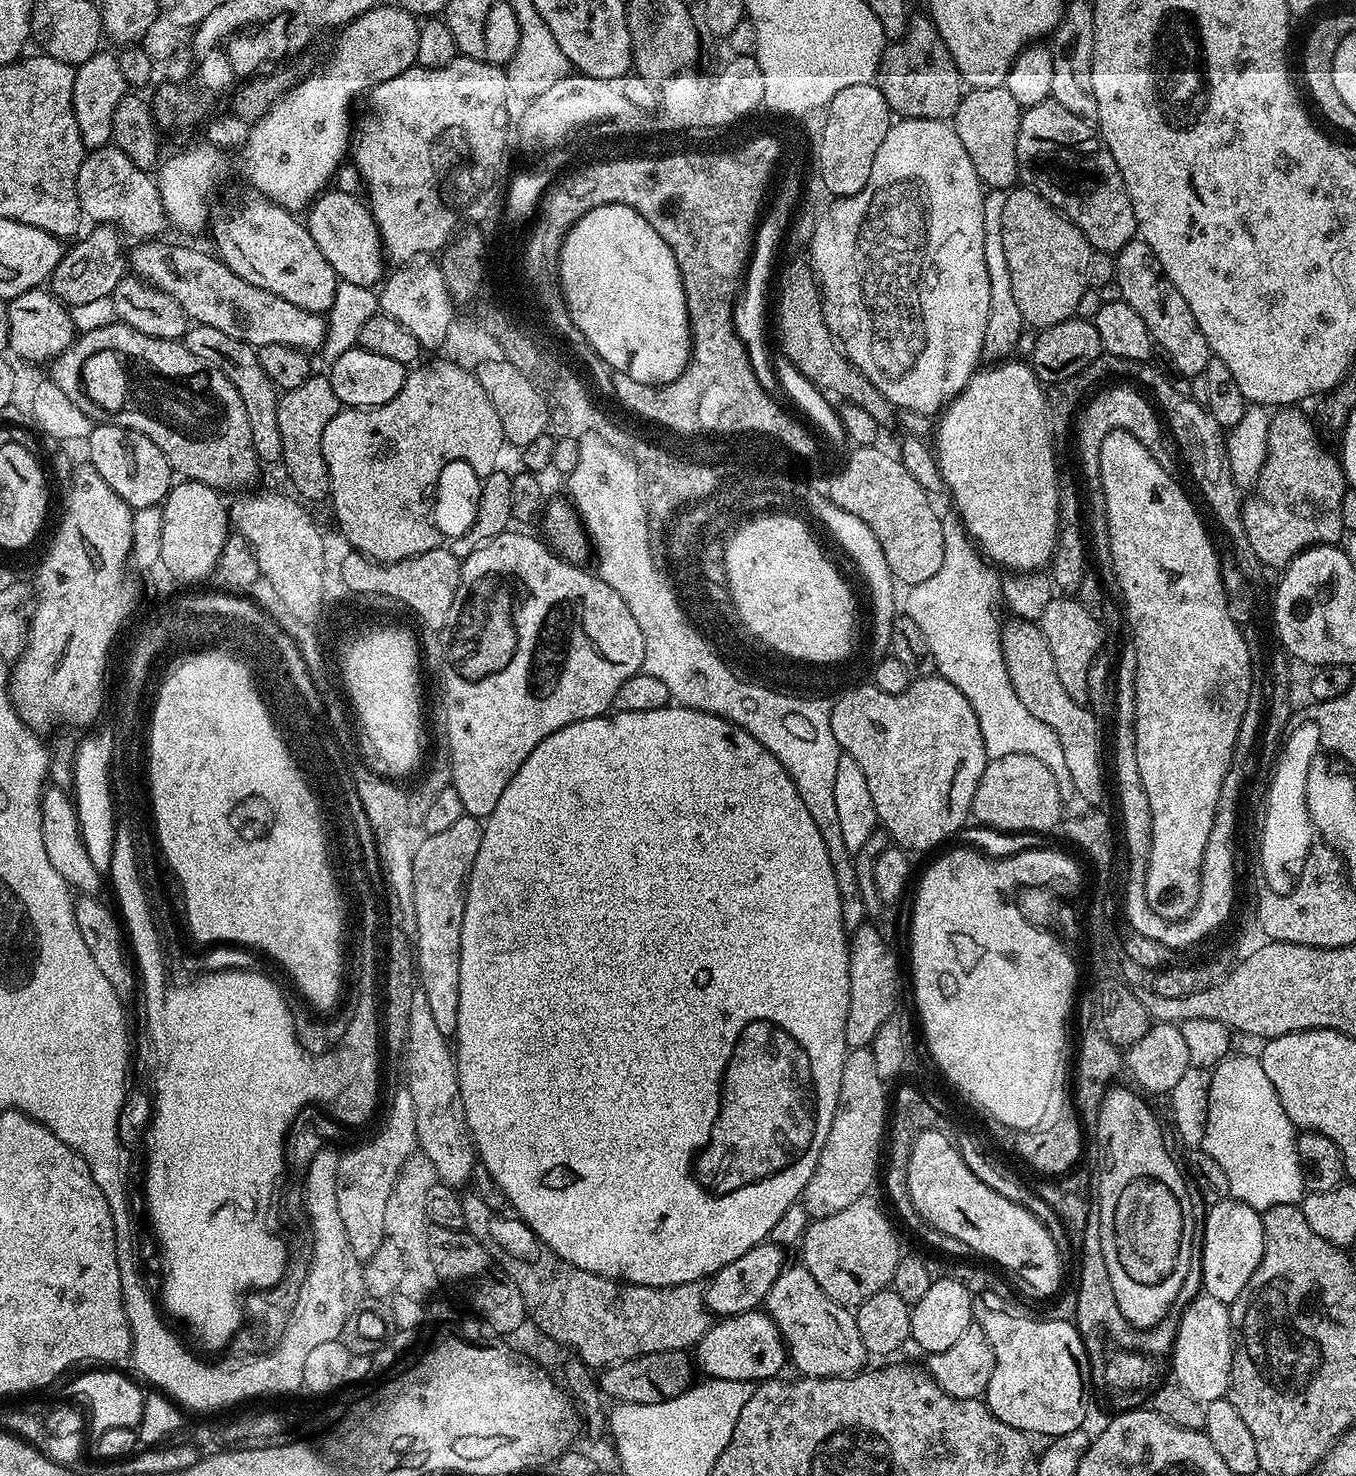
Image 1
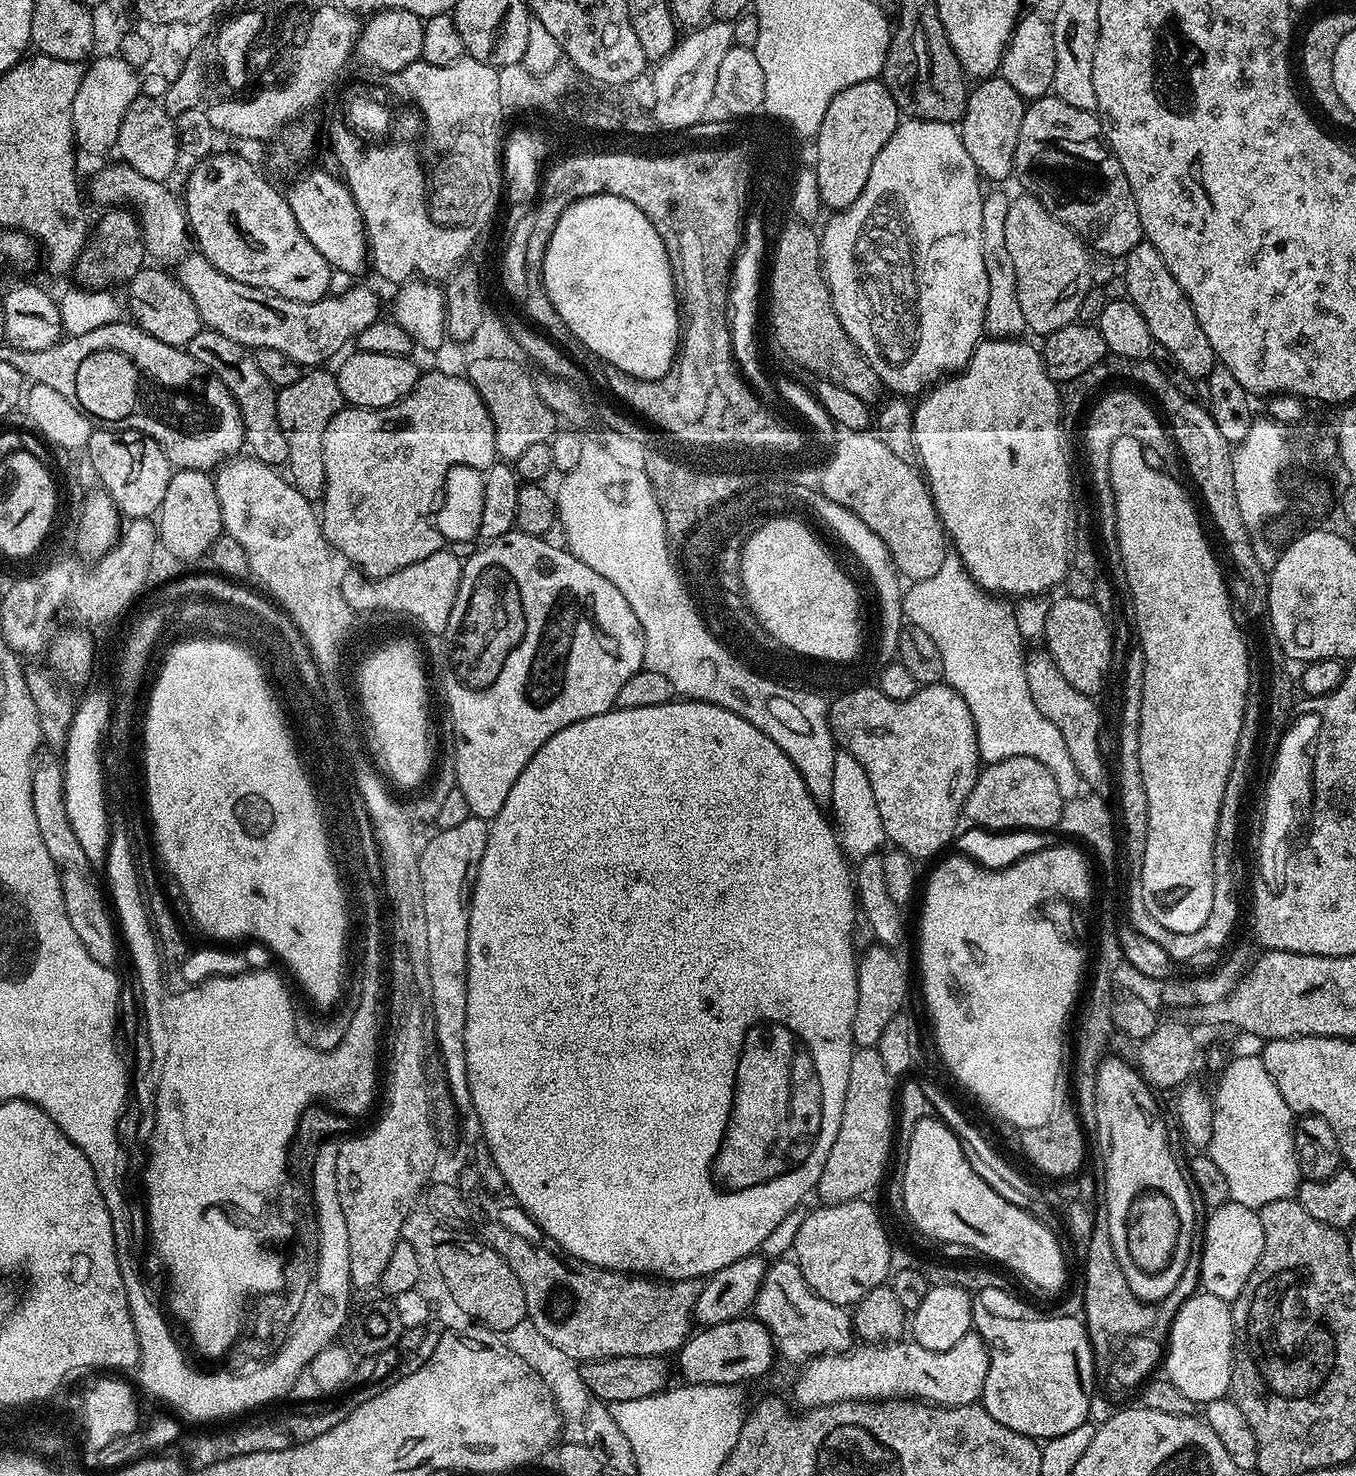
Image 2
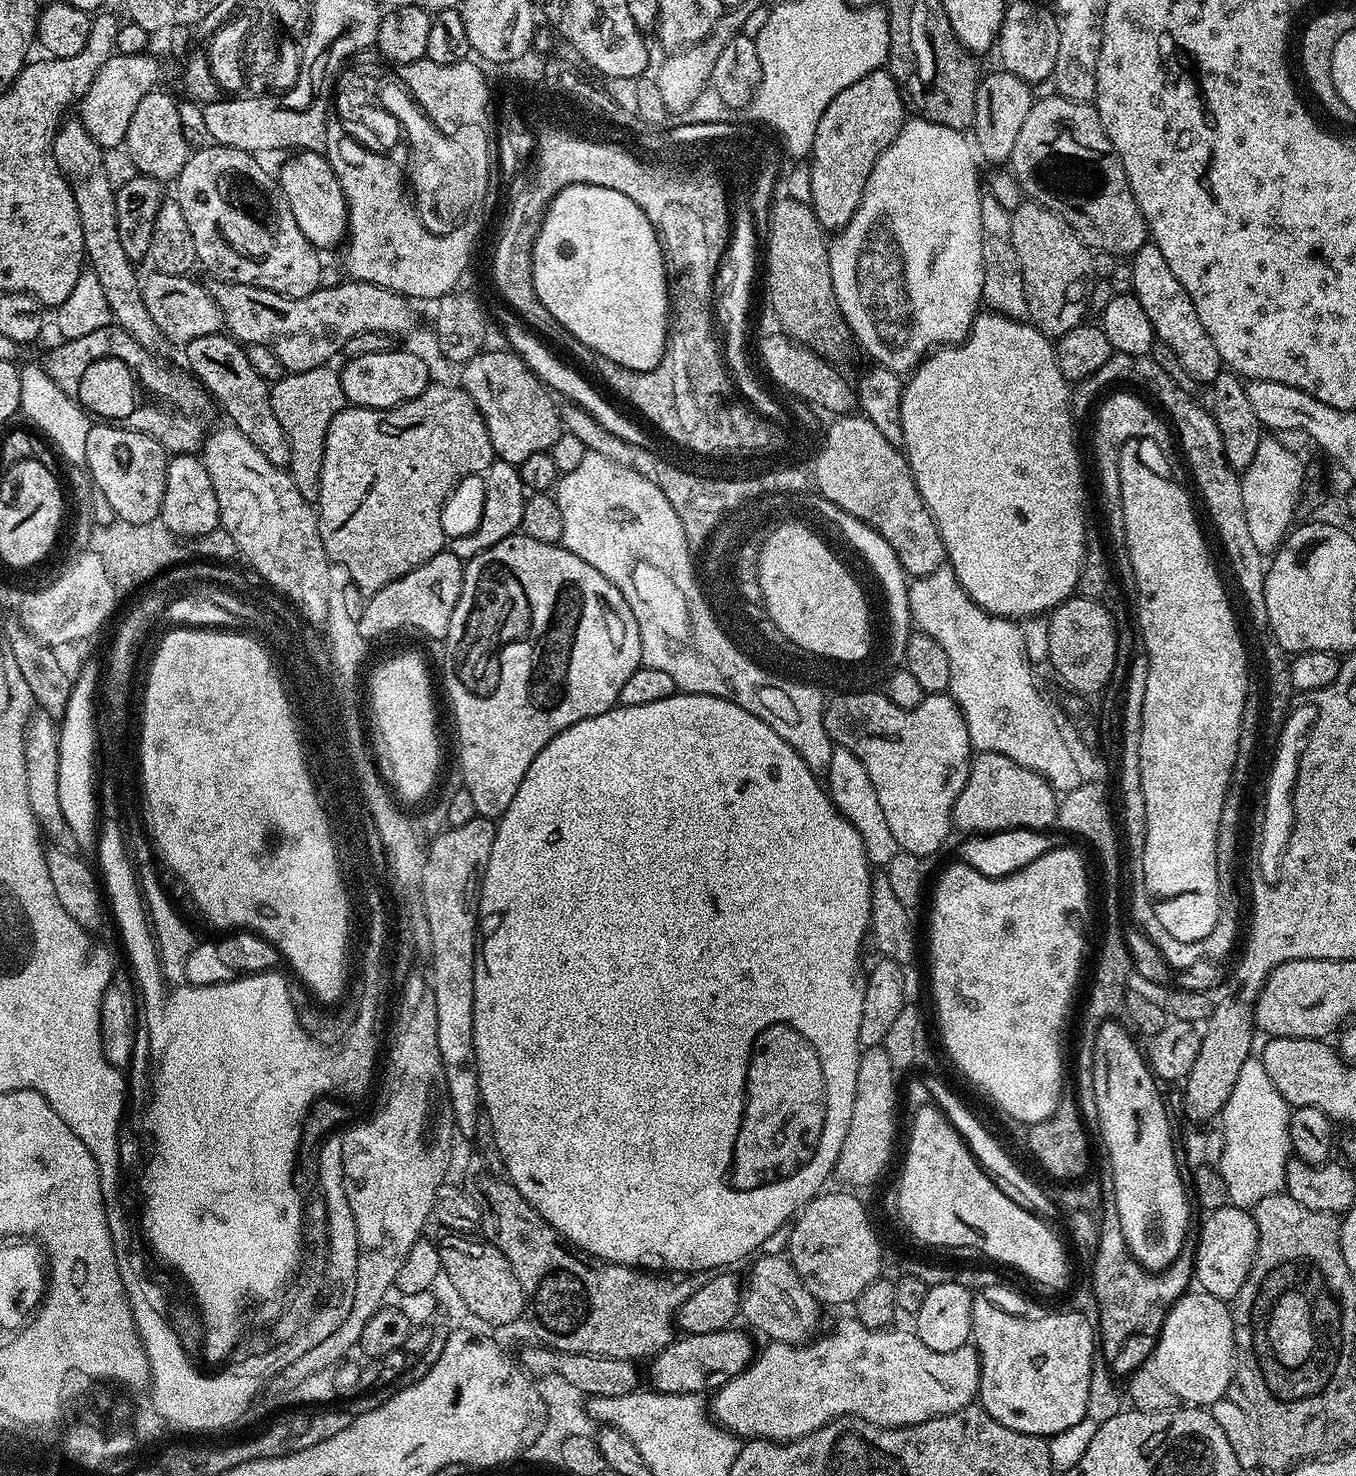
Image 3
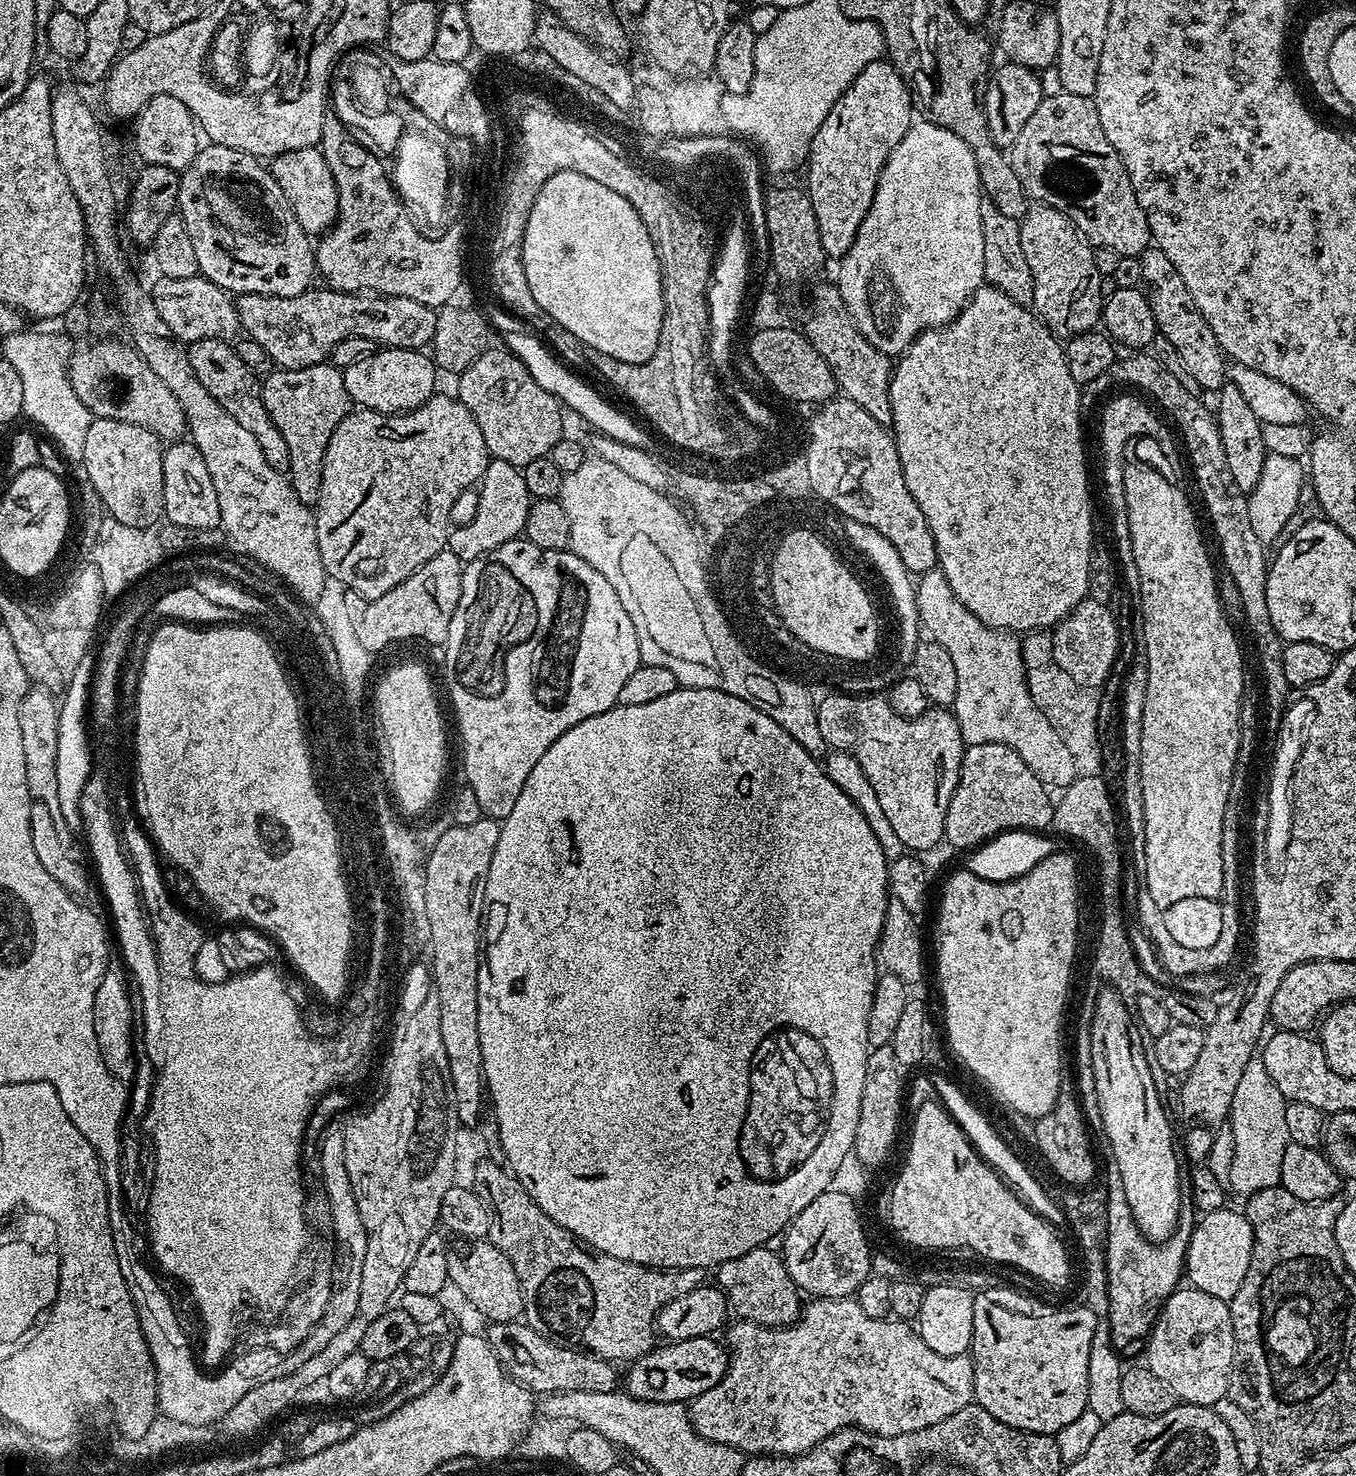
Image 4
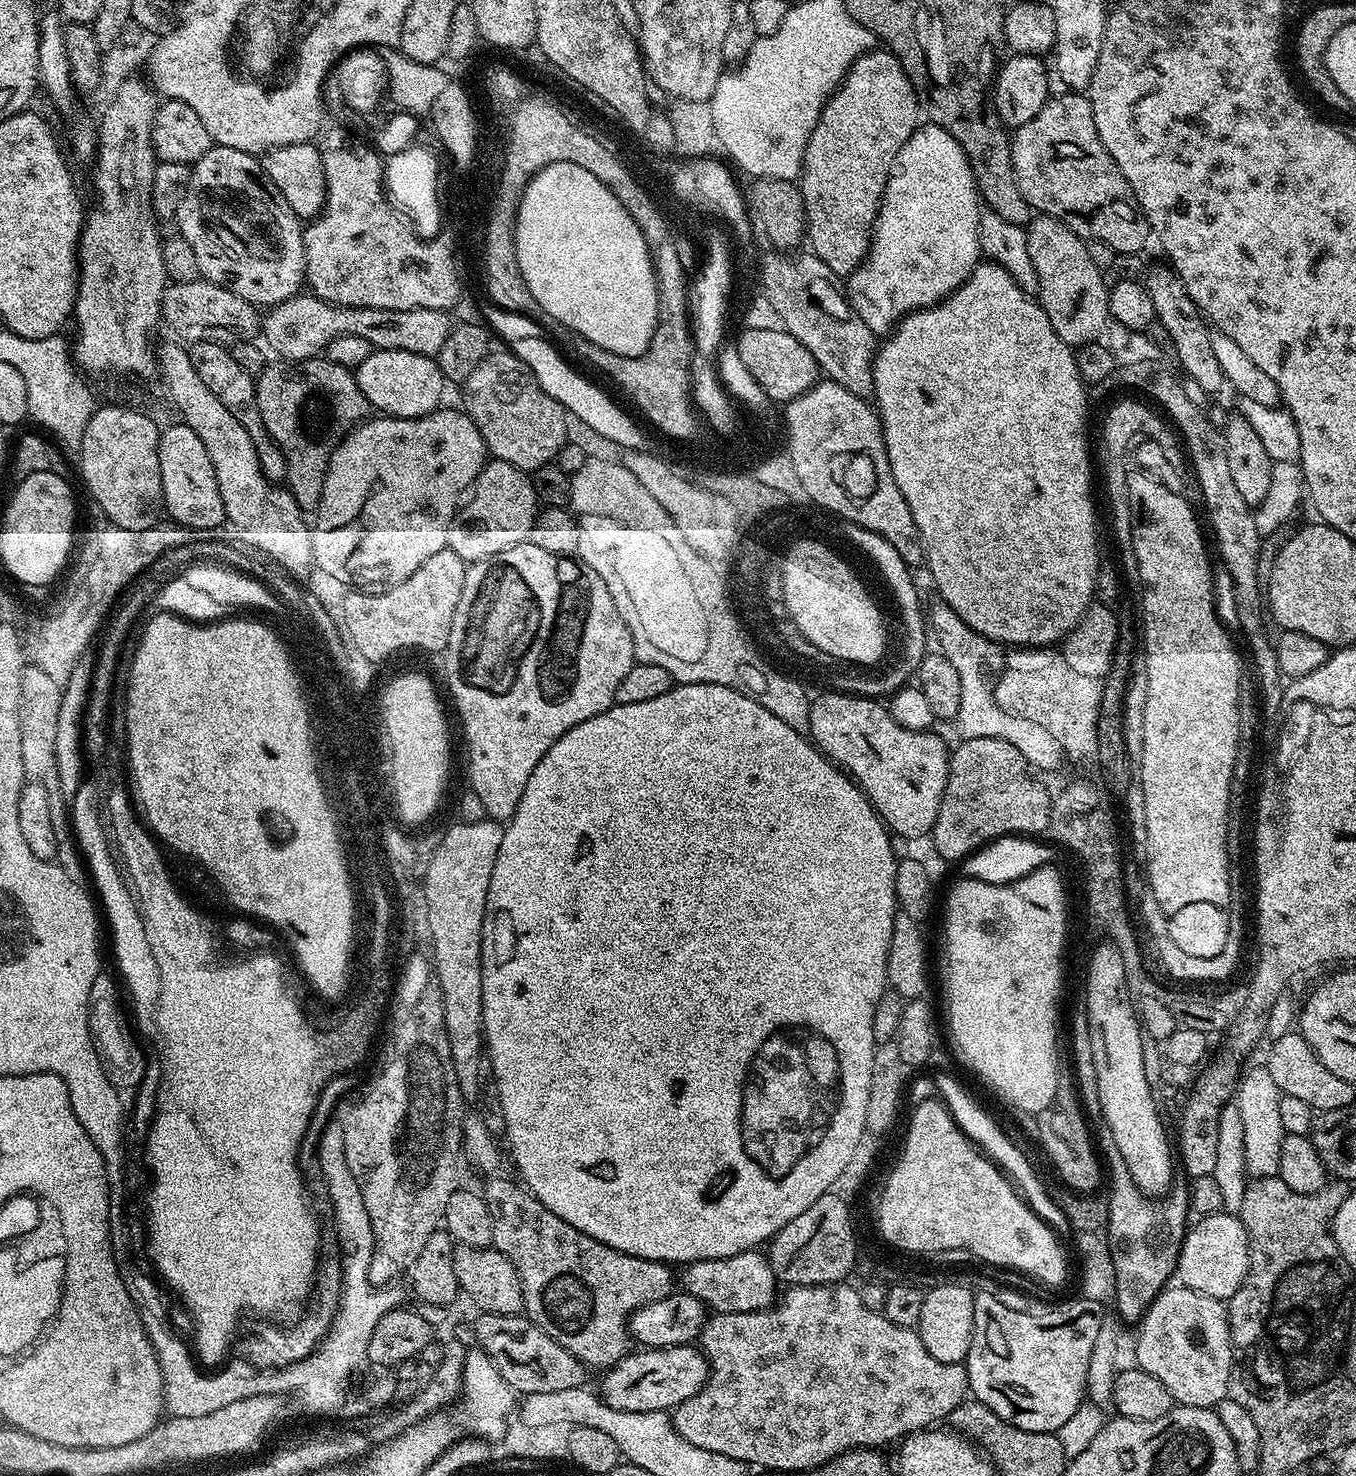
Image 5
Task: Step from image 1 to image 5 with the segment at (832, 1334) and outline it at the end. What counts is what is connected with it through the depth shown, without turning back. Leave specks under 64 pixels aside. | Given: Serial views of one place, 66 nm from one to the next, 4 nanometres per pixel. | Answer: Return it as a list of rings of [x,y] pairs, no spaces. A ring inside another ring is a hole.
[[[753,1250],[734,1254],[730,1258],[699,1260],[683,1269],[683,1291],[689,1292],[711,1309],[717,1312],[757,1312],[771,1308],[778,1299],[778,1281],[763,1251]]]

